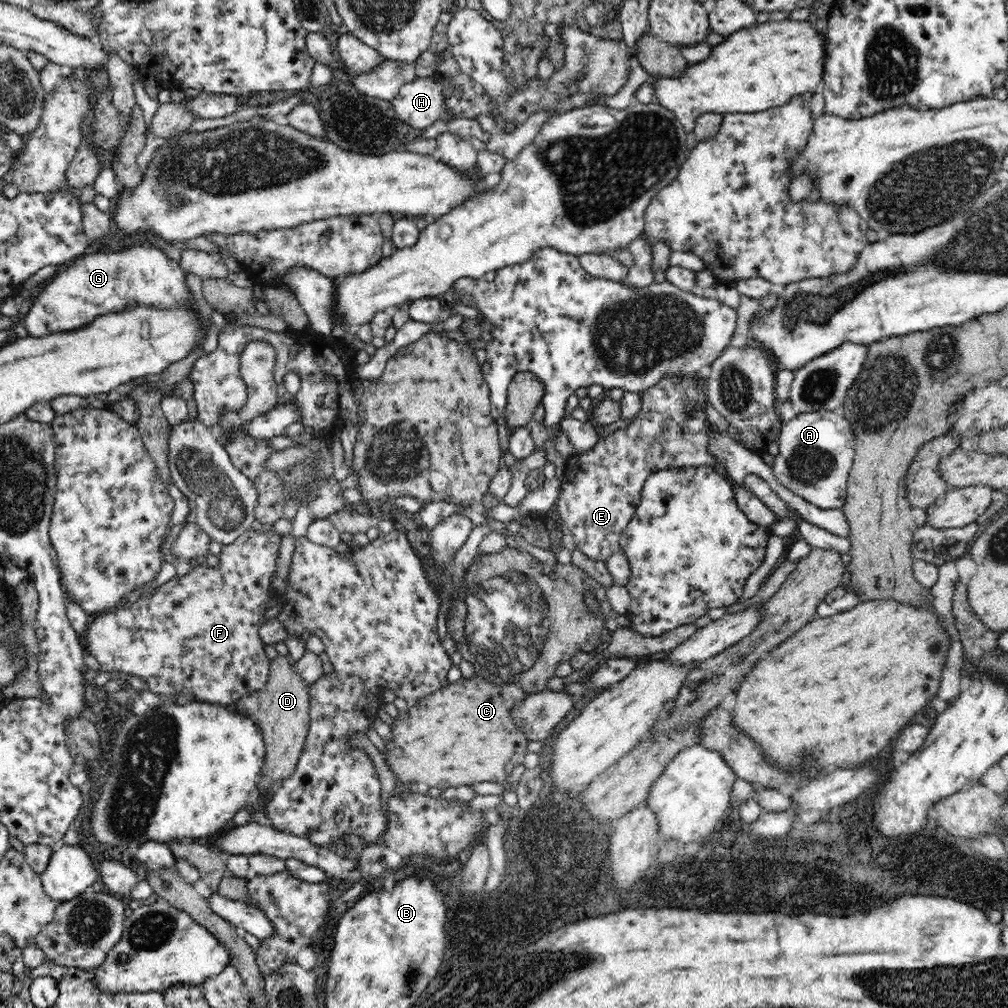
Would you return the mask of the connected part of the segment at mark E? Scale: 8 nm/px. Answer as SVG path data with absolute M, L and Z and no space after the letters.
M705 373L691 374L666 374L660 378L654 386L648 390L638 392L640 397L640 410L632 419L632 423L624 430L618 429L607 438L594 444L594 447L567 458L565 471L561 477L564 488L557 498L557 511L561 521L568 526L576 546L588 558L595 561L604 561L611 554L621 551L619 546L623 531L634 518L637 505L640 503L642 486L650 474L666 469L681 469L697 466L711 466L719 468L723 466L717 456L709 453L708 445L711 434L716 426L708 421L706 408L707 387L704 383Z

